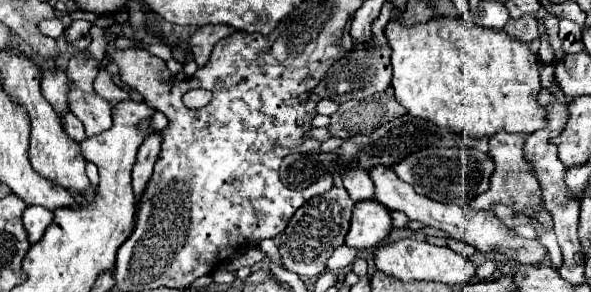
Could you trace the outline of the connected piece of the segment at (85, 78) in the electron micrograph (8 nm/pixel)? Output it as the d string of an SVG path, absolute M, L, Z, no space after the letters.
M75 51L65 73L73 77L73 115L85 125L87 137L99 135L111 127L111 103L93 91L100 63L89 51Z

